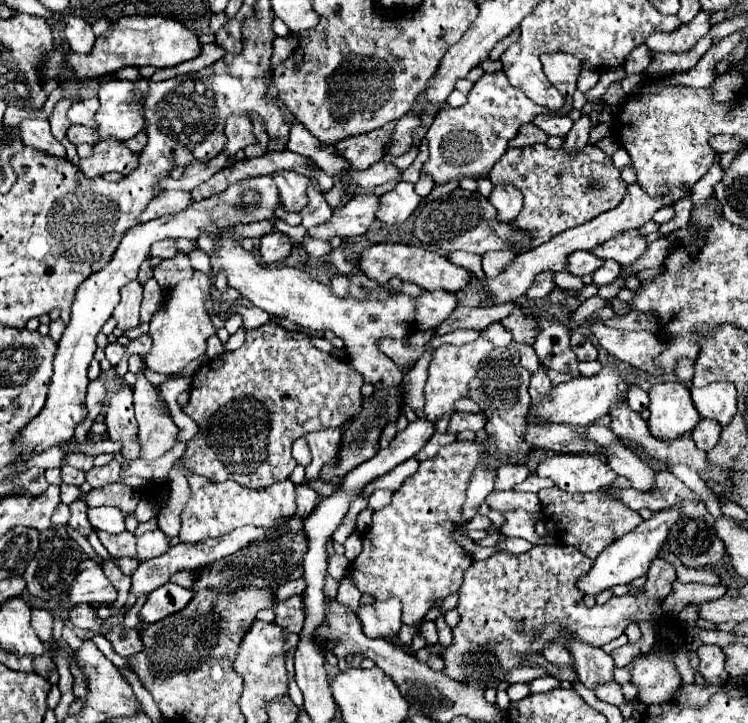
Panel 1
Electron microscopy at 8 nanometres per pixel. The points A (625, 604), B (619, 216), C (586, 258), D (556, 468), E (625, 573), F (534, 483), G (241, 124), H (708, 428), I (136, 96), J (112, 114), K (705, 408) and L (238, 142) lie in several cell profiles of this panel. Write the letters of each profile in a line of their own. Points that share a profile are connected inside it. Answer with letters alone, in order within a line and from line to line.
A
B
C
D
E
F
G L
H
I J
K

